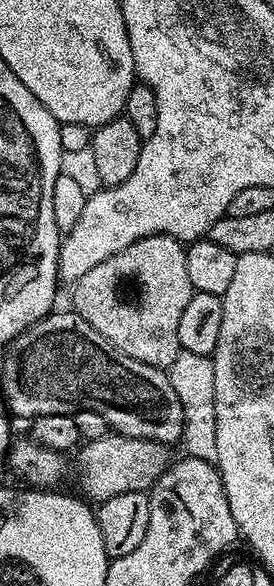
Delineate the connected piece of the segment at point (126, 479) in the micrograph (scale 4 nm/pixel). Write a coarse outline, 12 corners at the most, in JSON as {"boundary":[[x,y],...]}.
{"boundary":[[116,433],[80,451],[80,494],[97,505],[148,492],[166,444]]}

